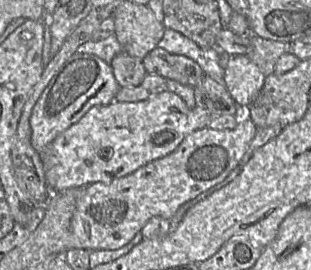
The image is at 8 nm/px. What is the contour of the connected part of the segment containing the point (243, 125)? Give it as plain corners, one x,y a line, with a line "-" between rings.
240,116
234,129
216,130
206,127
194,131
171,154
110,183
96,182
86,186
77,198
71,219
72,233
80,240
80,248
76,249
116,250
128,244
151,218
171,219
181,205
223,181
239,165
256,133
254,122
248,116

